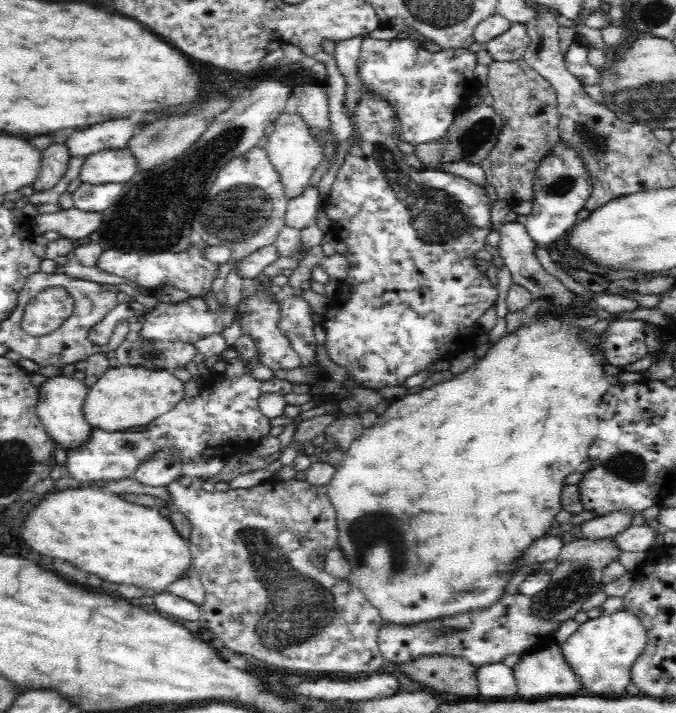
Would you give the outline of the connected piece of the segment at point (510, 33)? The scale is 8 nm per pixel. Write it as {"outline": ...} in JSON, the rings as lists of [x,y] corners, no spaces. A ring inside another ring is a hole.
{"outline":[[[514,23],[504,34],[489,40],[485,48],[494,61],[512,62],[522,58],[526,44],[528,44],[528,35],[524,31],[524,25]]]}

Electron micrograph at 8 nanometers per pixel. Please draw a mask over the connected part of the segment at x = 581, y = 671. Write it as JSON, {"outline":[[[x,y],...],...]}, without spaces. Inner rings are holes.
{"outline":[[[623,609],[613,614],[603,613],[599,618],[589,619],[586,623],[580,625],[578,630],[561,644],[564,656],[576,668],[576,674],[584,680],[584,690],[594,692],[594,694],[624,694],[625,688],[632,681],[632,670],[638,659],[642,658],[644,651],[647,651],[648,629],[644,627],[644,622],[636,613],[628,612]]]}

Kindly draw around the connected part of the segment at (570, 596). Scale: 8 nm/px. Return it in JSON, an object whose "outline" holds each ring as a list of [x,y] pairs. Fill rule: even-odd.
{"outline":[[[582,537],[575,541],[563,544],[555,569],[549,571],[551,581],[548,587],[532,597],[538,604],[540,613],[551,613],[554,617],[573,619],[576,613],[582,611],[582,604],[595,593],[596,587],[603,580],[603,570],[611,562],[618,561],[623,550],[619,547],[615,537],[591,538]]]}

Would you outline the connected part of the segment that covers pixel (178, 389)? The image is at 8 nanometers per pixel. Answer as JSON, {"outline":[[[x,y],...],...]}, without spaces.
{"outline":[[[120,365],[110,367],[100,376],[97,383],[89,388],[84,403],[84,415],[94,429],[102,429],[106,432],[124,431],[150,424],[154,418],[173,410],[182,398],[184,398],[184,383],[174,376],[173,370],[148,368],[147,365]]]}

